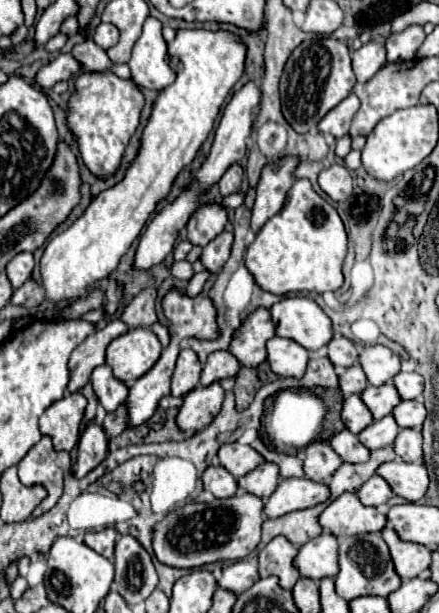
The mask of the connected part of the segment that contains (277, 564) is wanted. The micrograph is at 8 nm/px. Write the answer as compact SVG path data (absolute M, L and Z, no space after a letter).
M283 535L275 537L259 553L259 573L261 573L261 577L277 575L279 577L279 585L283 589L293 589L293 585L299 579L299 571L293 565L295 555L297 555L297 549L287 537L283 537Z

